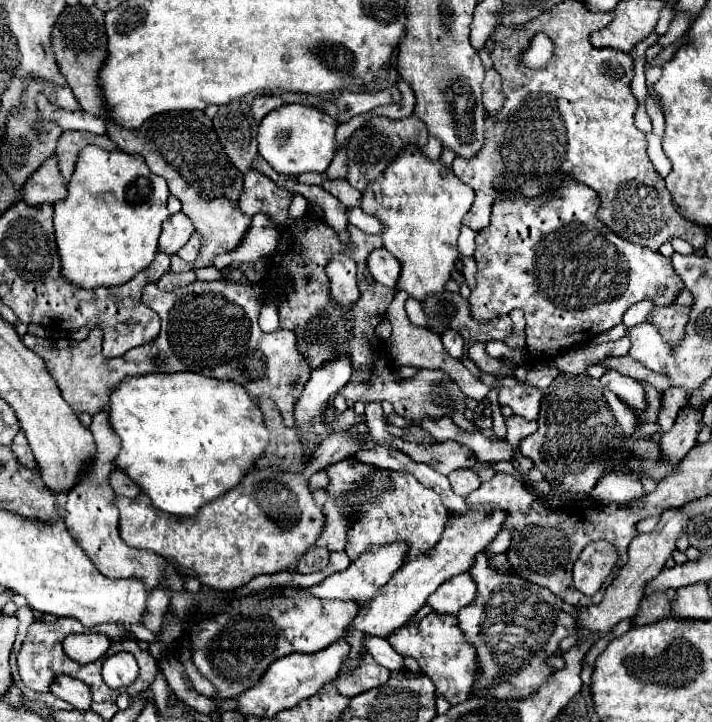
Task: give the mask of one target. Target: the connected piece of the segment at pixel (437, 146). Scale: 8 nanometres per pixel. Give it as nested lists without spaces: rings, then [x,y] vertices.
[[[429,136],[429,142],[427,142],[427,146],[423,148],[423,154],[425,154],[425,156],[429,156],[431,160],[437,160],[437,158],[441,156],[441,150],[443,150],[441,142],[435,142],[435,138],[433,138],[433,136]]]

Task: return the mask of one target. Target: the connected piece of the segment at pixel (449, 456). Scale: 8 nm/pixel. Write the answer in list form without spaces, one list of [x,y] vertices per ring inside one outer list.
[[[391,438],[389,446],[407,454],[415,462],[429,464],[439,474],[449,474],[459,468],[473,468],[477,464],[475,454],[457,442],[437,442],[437,444],[415,444],[403,438]]]

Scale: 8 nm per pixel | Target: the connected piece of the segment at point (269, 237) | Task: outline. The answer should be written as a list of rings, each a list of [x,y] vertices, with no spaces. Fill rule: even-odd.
[[[255,214],[251,222],[251,234],[243,240],[243,246],[235,250],[235,254],[227,254],[227,258],[219,258],[215,268],[225,268],[229,262],[255,262],[259,258],[269,258],[277,250],[279,232],[267,214]]]

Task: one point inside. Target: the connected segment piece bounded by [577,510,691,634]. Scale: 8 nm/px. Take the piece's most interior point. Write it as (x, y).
(647, 552)

